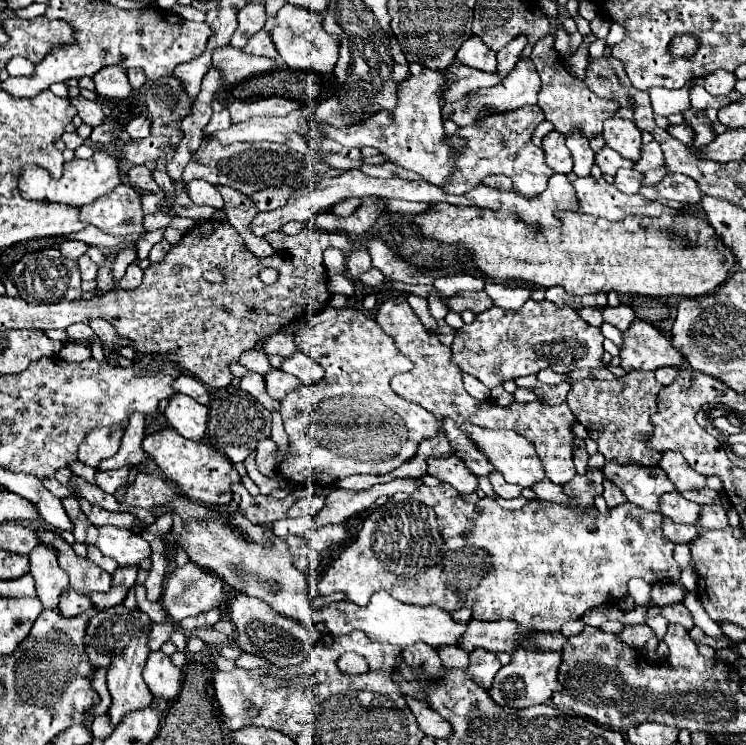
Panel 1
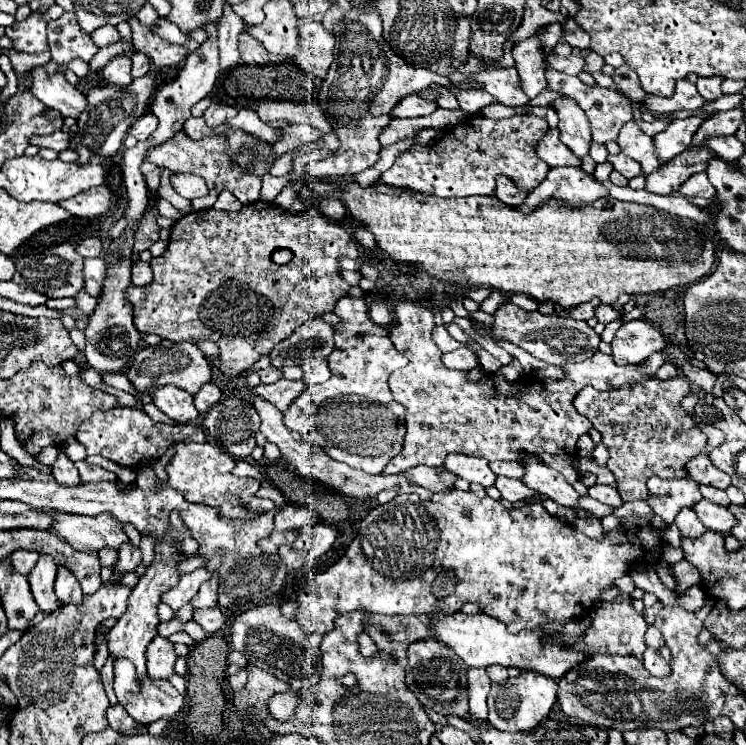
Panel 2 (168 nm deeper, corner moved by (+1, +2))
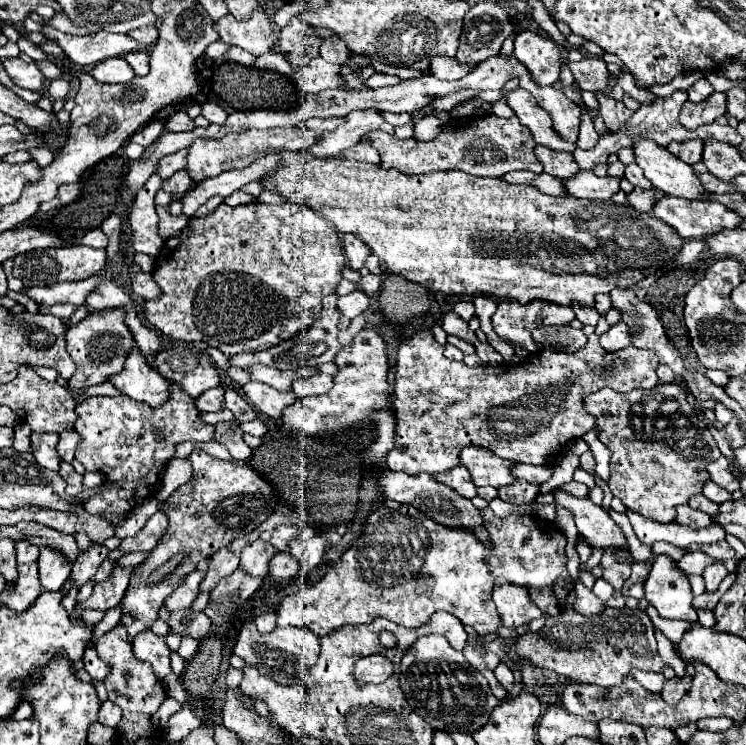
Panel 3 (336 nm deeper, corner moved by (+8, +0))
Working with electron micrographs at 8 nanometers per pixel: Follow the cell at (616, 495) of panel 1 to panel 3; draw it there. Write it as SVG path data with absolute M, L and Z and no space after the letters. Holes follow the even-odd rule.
M568 482L562 488L568 490L572 496L580 496L580 498L588 498L588 494L590 494L590 488L586 484L578 484L578 482Z

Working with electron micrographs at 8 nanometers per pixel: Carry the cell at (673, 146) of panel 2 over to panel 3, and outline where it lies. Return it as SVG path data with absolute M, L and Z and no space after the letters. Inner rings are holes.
M714 92L706 102L686 102L680 110L680 124L686 130L694 130L702 124L712 124L718 116L726 112L726 94L724 92Z

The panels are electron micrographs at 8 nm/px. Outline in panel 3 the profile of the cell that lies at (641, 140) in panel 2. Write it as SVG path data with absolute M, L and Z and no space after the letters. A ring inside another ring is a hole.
M632 138L632 140L634 140L632 150L636 164L644 170L644 176L656 188L664 190L668 196L680 196L680 198L696 198L704 192L700 180L694 176L692 168L686 162L674 158L674 154L670 154L656 142L644 138Z

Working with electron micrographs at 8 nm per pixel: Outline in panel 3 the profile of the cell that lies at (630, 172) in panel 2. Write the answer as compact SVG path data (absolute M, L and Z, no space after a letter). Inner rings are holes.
M628 164L628 166L626 166L624 178L626 178L630 184L640 186L640 188L650 188L650 186L652 186L650 180L646 180L646 178L642 178L642 176L644 176L644 174L642 174L642 168L640 168L638 164Z

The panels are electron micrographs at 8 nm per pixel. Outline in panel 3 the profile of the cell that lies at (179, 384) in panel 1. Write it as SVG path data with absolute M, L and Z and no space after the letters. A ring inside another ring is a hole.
M210 388L204 394L200 394L194 404L198 406L200 412L218 412L222 408L222 400L224 400L224 388Z

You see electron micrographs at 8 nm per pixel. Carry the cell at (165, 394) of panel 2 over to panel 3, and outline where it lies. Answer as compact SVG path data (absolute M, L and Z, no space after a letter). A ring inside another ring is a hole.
M138 346L128 354L124 370L110 378L110 382L122 390L126 396L150 404L150 408L158 408L170 400L170 382L162 378L158 372L150 370Z

